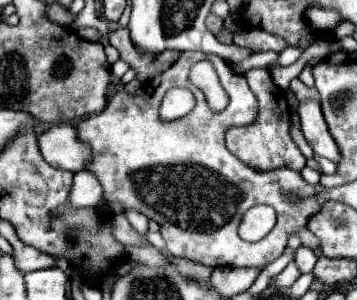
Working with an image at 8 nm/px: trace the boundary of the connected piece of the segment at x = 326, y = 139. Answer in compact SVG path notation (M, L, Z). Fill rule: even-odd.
M301 101L297 107L297 115L301 121L301 131L313 151L321 157L327 157L331 161L339 161L339 151L337 145L327 129L327 123L323 121L321 107L317 101Z

